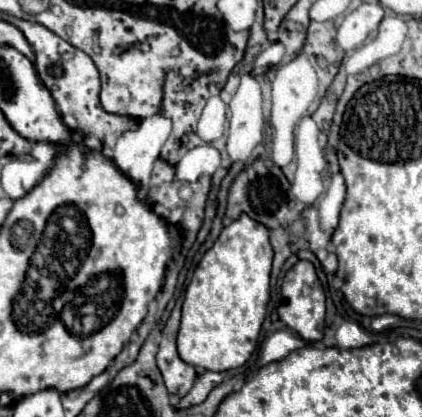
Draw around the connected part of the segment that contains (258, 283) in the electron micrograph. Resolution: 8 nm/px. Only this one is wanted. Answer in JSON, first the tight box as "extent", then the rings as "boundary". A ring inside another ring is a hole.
{"extent":[178,213,272,371],"boundary":[[[242,213],[230,225],[226,225],[216,239],[216,243],[200,259],[192,281],[186,289],[182,305],[182,325],[178,331],[178,353],[180,357],[208,371],[228,371],[242,367],[254,353],[260,337],[260,327],[266,315],[266,305],[270,299],[270,269],[272,269],[272,247],[268,241],[268,229]]]}

